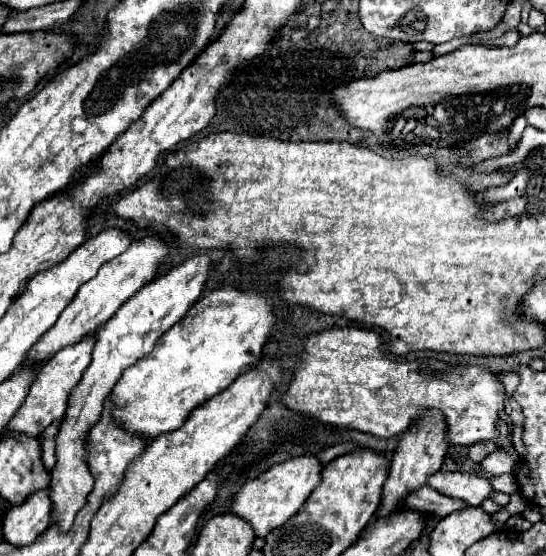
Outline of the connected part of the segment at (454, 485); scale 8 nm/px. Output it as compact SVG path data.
M437 472L429 478L429 486L445 496L465 500L469 506L481 506L493 494L493 486L487 478L467 472Z

